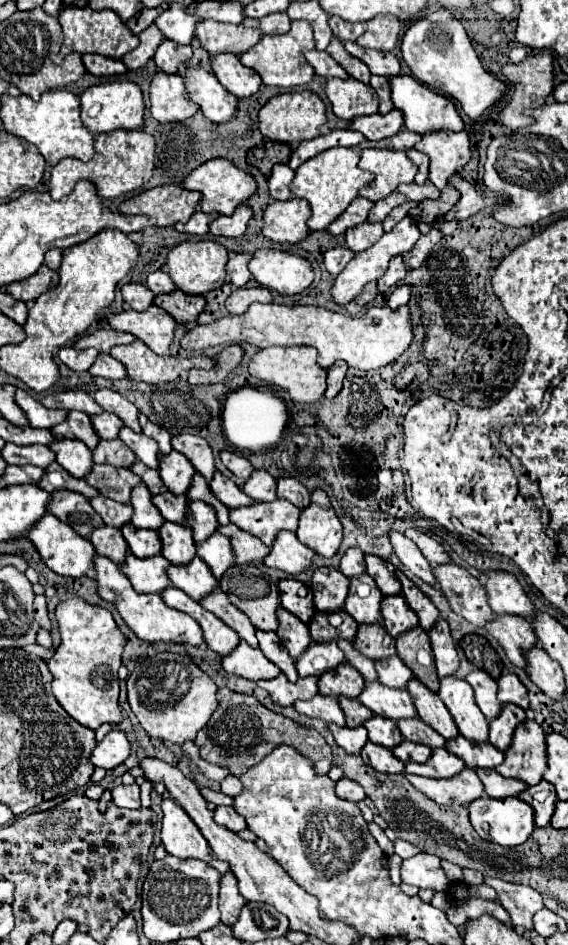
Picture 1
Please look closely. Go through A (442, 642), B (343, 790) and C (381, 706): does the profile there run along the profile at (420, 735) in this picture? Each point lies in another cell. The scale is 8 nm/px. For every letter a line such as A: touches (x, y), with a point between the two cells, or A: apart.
A: apart
B: apart
C: touches (406, 718)

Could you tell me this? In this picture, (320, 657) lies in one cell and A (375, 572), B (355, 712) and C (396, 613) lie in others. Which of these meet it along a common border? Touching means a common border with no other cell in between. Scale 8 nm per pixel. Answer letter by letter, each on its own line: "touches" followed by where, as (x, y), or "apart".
A: apart
B: apart
C: apart

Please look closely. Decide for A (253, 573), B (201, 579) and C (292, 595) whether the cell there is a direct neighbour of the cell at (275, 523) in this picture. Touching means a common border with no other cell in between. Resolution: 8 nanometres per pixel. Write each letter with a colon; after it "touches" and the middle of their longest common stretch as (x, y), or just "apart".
A: apart
B: apart
C: apart

